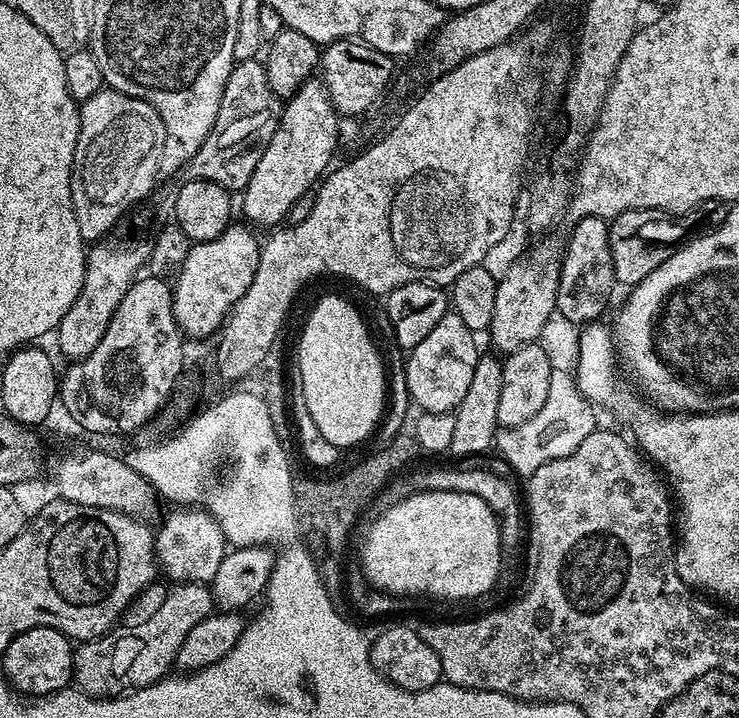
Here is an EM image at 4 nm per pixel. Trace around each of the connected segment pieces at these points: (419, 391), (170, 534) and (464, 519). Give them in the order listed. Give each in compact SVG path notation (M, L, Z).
M449 310L442 322L438 322L438 326L434 326L434 330L430 330L430 334L426 334L426 338L407 353L408 364L404 373L411 403L415 407L417 404L417 409L448 414L459 406L462 398L466 398L466 390L470 390L470 381L474 378L474 366L482 355L481 349L476 349L476 340L466 322Z
M180 508L172 513L155 533L156 563L176 584L211 585L226 551L226 541L220 522L211 512L200 508Z
M419 492L394 506L390 506L390 510L379 513L375 519L376 521L368 528L368 537L365 538L364 545L360 548L361 565L359 564L365 579L373 587L401 598L433 596L436 600L472 600L475 596L486 595L495 586L496 579L500 576L500 564L502 565L500 524L496 521L496 516L490 510L490 506L486 506L486 502L482 502L482 498L474 498L474 494L458 494L457 492Z

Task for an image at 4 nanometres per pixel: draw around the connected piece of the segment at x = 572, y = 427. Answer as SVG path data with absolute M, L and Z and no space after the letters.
M560 366L553 367L550 374L550 394L546 394L546 402L542 406L542 410L538 410L538 414L534 414L534 418L530 418L526 422L522 422L522 426L514 426L513 428L500 428L497 431L494 441L495 451L500 451L500 456L517 472L521 478L527 478L534 474L534 470L538 470L538 466L546 466L546 462L554 462L558 458L566 458L574 450L578 450L578 446L582 446L586 434L597 431L596 416L593 405L580 393L580 388L576 384L575 375L571 371L568 372Z

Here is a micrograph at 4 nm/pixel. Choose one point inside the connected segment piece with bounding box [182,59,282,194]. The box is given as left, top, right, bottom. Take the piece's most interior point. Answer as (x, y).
(249, 113)

